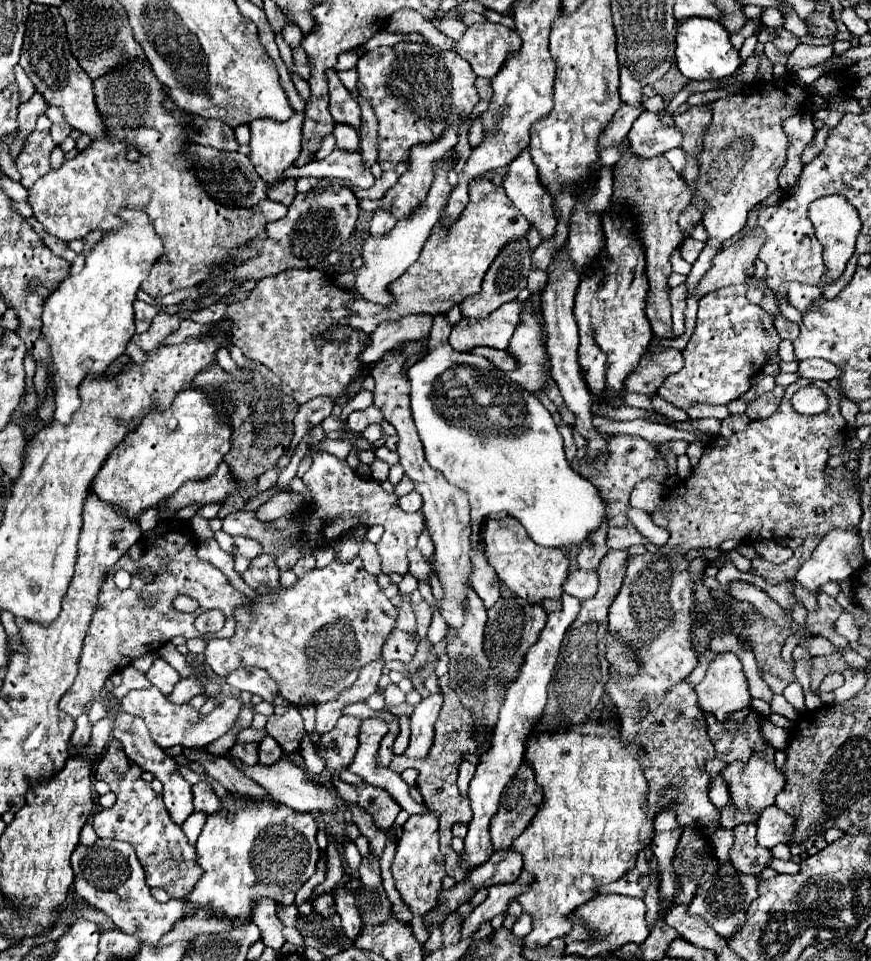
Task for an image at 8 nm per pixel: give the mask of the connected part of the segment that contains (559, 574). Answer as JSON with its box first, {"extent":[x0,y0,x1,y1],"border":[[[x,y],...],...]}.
{"extent":[484,519,568,605],"border":[[[488,519],[484,525],[484,551],[488,563],[494,567],[500,581],[516,597],[522,597],[532,605],[540,605],[544,599],[560,601],[562,583],[568,577],[568,557],[564,555],[564,551],[536,545],[516,519]]]}

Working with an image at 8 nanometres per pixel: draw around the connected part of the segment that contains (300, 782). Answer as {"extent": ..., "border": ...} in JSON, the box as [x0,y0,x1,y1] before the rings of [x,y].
{"extent":[242,761,342,813],"border":[[[276,761],[274,765],[254,765],[250,769],[242,769],[246,773],[246,777],[250,777],[252,781],[256,781],[258,785],[262,785],[262,789],[266,789],[266,793],[270,793],[270,797],[274,797],[276,801],[284,803],[286,807],[294,809],[294,811],[326,811],[326,813],[334,813],[342,807],[342,799],[338,797],[338,793],[324,789],[322,785],[316,785],[298,765],[294,765],[292,761]]]}

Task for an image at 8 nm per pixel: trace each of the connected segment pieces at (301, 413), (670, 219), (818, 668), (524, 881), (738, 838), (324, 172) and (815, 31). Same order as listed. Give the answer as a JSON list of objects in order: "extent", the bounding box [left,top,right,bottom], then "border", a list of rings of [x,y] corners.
[{"extent":[288,397,334,455],"border":[[[316,397],[304,405],[300,405],[296,417],[294,417],[294,437],[292,443],[288,447],[288,453],[292,455],[298,447],[298,443],[302,441],[302,437],[316,425],[320,425],[322,419],[326,419],[332,413],[332,405],[334,401],[330,397]]]},{"extent":[614,149,692,339],"border":[[[630,149],[622,151],[622,159],[616,163],[614,173],[614,205],[632,205],[632,215],[640,219],[640,241],[646,249],[646,275],[648,275],[648,303],[646,303],[646,317],[652,325],[656,337],[674,339],[672,333],[672,315],[670,315],[670,301],[668,301],[668,275],[672,273],[670,255],[676,247],[682,245],[682,231],[678,227],[678,217],[686,209],[692,199],[690,189],[682,181],[682,177],[672,169],[672,165],[658,155],[654,159],[638,159],[630,157]]]},{"extent":[812,653,848,695],"border":[[[830,653],[830,655],[818,655],[814,657],[814,665],[812,665],[812,693],[816,695],[818,693],[818,685],[822,683],[822,679],[828,675],[828,673],[844,673],[844,669],[848,669],[842,653]]]},{"extent":[462,871,534,939],"border":[[[522,871],[522,875],[510,883],[510,885],[494,885],[488,889],[488,897],[484,903],[480,903],[464,921],[462,925],[462,939],[474,935],[478,931],[478,927],[484,921],[490,921],[494,915],[498,913],[506,913],[508,905],[518,897],[518,893],[524,893],[530,883],[534,881],[534,875],[528,871]]]},{"extent":[730,823,772,877],"border":[[[742,823],[734,827],[734,845],[730,849],[730,863],[740,873],[758,877],[772,861],[772,853],[756,843],[756,825]]]},{"extent":[288,149,374,189],"border":[[[334,149],[328,157],[320,161],[310,161],[304,167],[292,167],[288,177],[324,177],[324,179],[344,179],[360,189],[370,189],[374,185],[374,177],[370,169],[362,163],[358,151],[350,153],[346,149]]]},{"extent":[804,1,836,37],"border":[[[820,1],[810,17],[804,19],[808,25],[808,35],[812,37],[832,37],[836,33],[836,23],[832,19],[832,5],[828,1]]]}]

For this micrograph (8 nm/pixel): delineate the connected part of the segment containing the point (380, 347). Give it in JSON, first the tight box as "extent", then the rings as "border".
{"extent":[360,315,434,365],"border":[[[414,315],[414,317],[404,317],[398,321],[384,321],[376,327],[376,331],[370,335],[370,345],[364,349],[360,359],[370,365],[378,361],[386,351],[406,343],[406,341],[418,341],[418,339],[428,339],[430,335],[430,325],[434,317],[426,315]]]}

